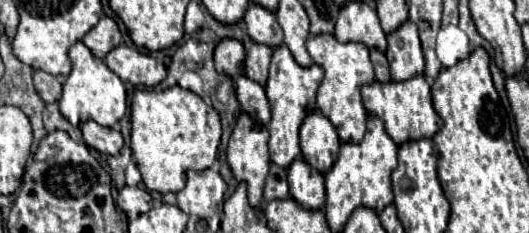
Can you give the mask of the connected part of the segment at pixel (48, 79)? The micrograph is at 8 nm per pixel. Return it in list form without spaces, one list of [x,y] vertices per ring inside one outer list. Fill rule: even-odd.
[[[33,71],[33,85],[39,93],[39,97],[45,103],[55,103],[61,97],[61,83],[55,75],[49,75],[45,71]]]

